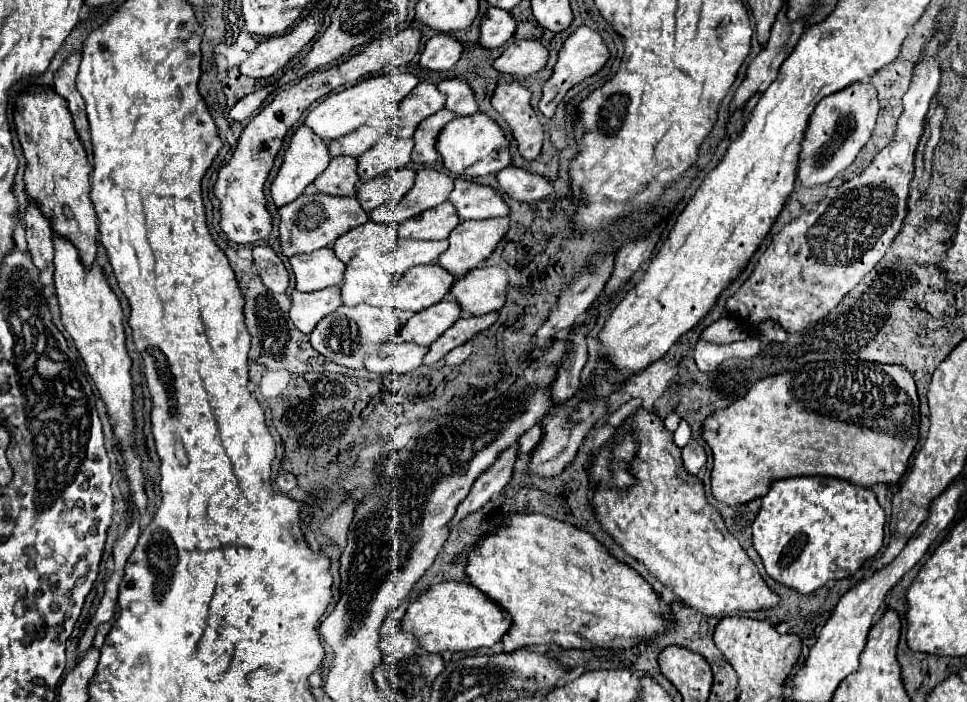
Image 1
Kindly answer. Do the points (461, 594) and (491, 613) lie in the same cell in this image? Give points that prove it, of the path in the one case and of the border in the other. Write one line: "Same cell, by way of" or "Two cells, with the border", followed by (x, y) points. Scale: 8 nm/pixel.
Same cell, by way of (476, 607)

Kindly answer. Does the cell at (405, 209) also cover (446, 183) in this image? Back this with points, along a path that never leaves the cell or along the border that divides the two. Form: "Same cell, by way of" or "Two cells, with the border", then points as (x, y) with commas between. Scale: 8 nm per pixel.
Same cell, by way of (423, 197)

